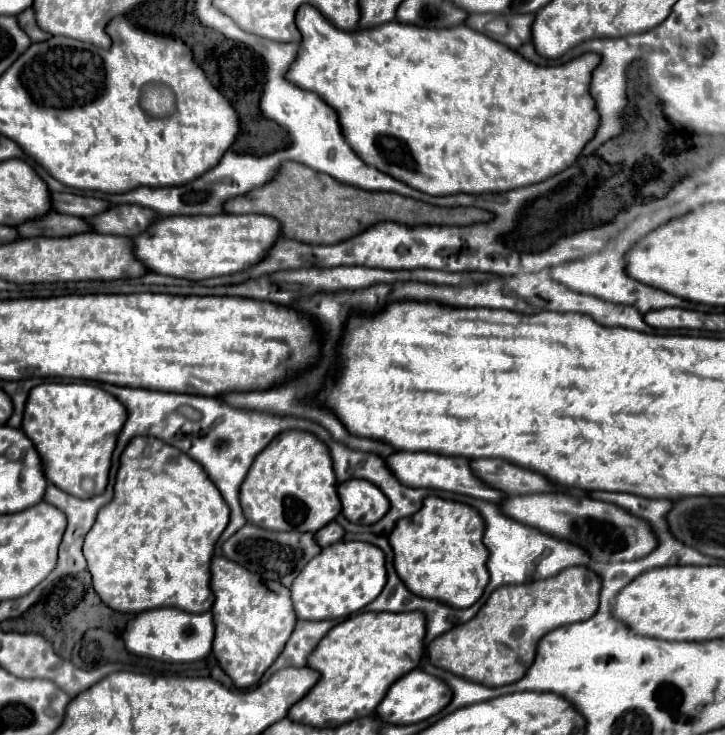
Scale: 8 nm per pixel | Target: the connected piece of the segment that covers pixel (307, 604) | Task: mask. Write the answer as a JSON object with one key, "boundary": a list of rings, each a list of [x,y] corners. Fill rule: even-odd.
{"boundary":[[[338,541],[330,547],[324,547],[294,579],[290,593],[292,605],[298,619],[322,621],[322,619],[340,619],[356,613],[358,609],[372,603],[386,583],[384,553],[362,541]]]}

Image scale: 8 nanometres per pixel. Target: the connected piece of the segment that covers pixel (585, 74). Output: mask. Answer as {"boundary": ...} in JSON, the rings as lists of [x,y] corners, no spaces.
{"boundary":[[[302,5],[296,11],[296,27],[302,33],[300,49],[290,65],[286,79],[294,83],[300,89],[316,93],[326,105],[330,105],[338,113],[338,123],[342,127],[342,135],[348,141],[348,145],[354,149],[354,153],[366,163],[382,173],[422,191],[428,195],[454,195],[454,193],[494,193],[494,191],[510,191],[518,187],[526,187],[538,181],[544,181],[566,167],[570,167],[578,155],[582,153],[584,145],[594,137],[598,127],[598,113],[594,107],[594,99],[588,93],[588,83],[592,77],[592,71],[600,63],[600,57],[596,53],[584,53],[564,65],[554,67],[540,67],[530,61],[526,61],[522,55],[518,55],[512,49],[506,49],[506,45],[498,45],[498,41],[490,41],[490,37],[466,27],[456,25],[450,29],[428,29],[418,25],[408,25],[400,21],[388,21],[386,25],[378,25],[374,29],[360,29],[360,31],[342,31],[334,27],[318,9],[312,5]]]}

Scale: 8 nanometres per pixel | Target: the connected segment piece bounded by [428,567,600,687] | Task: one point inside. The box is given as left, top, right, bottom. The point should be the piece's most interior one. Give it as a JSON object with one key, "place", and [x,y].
{"place":[495,648]}

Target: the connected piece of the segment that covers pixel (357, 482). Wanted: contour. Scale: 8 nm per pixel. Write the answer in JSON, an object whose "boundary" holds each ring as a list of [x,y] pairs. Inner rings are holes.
{"boundary":[[[348,479],[340,483],[338,495],[342,501],[342,515],[352,523],[372,525],[390,509],[386,495],[364,479]]]}

